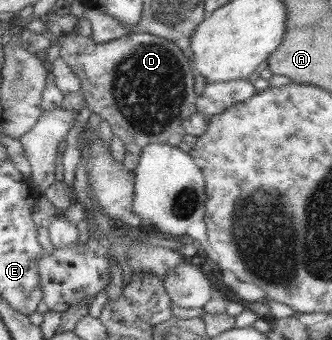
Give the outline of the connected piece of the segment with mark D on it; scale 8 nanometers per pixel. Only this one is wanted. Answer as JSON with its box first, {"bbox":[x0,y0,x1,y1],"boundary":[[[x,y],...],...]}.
{"bbox":[58,31,196,171],"boundary":[[[76,31],[58,41],[60,56],[81,80],[86,103],[92,113],[110,124],[112,133],[119,137],[126,148],[124,165],[127,170],[136,171],[140,165],[144,148],[153,143],[177,146],[187,135],[183,121],[194,118],[196,106],[196,74],[193,60],[176,42],[159,37],[150,31],[136,31],[119,39],[98,42],[92,35],[79,35]]]}

